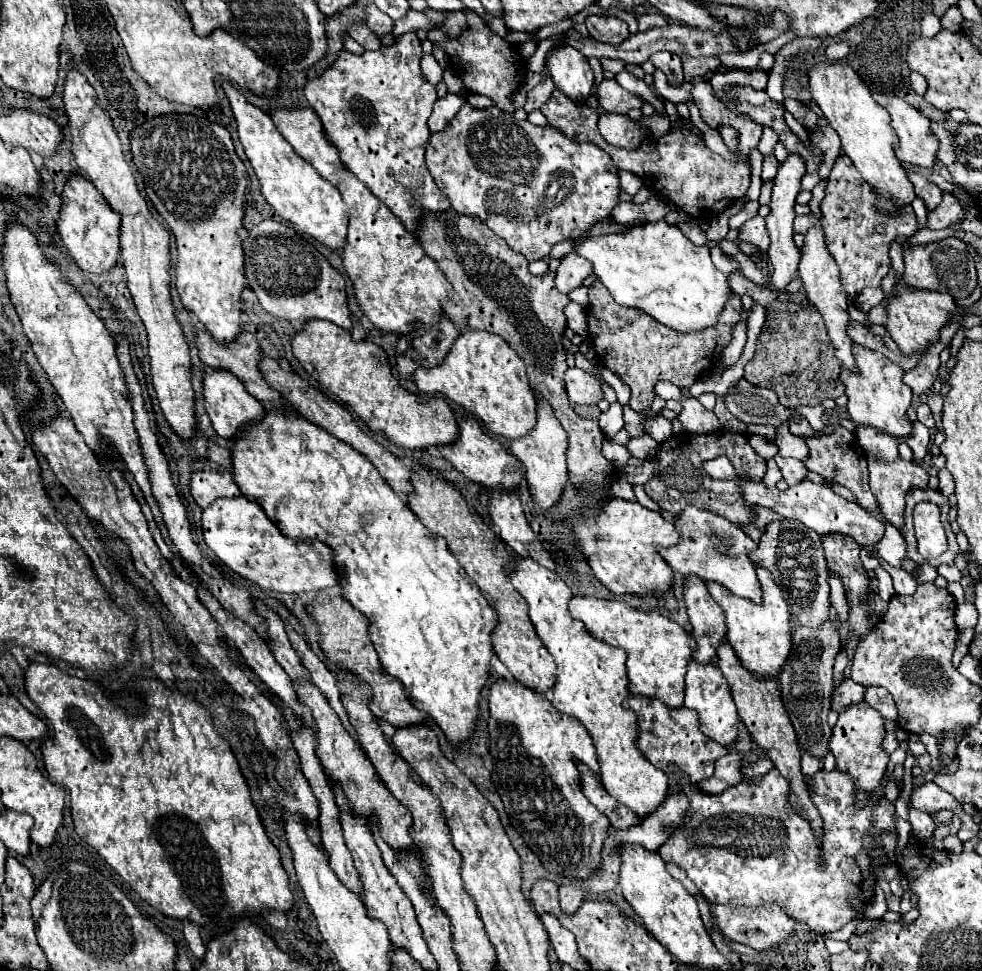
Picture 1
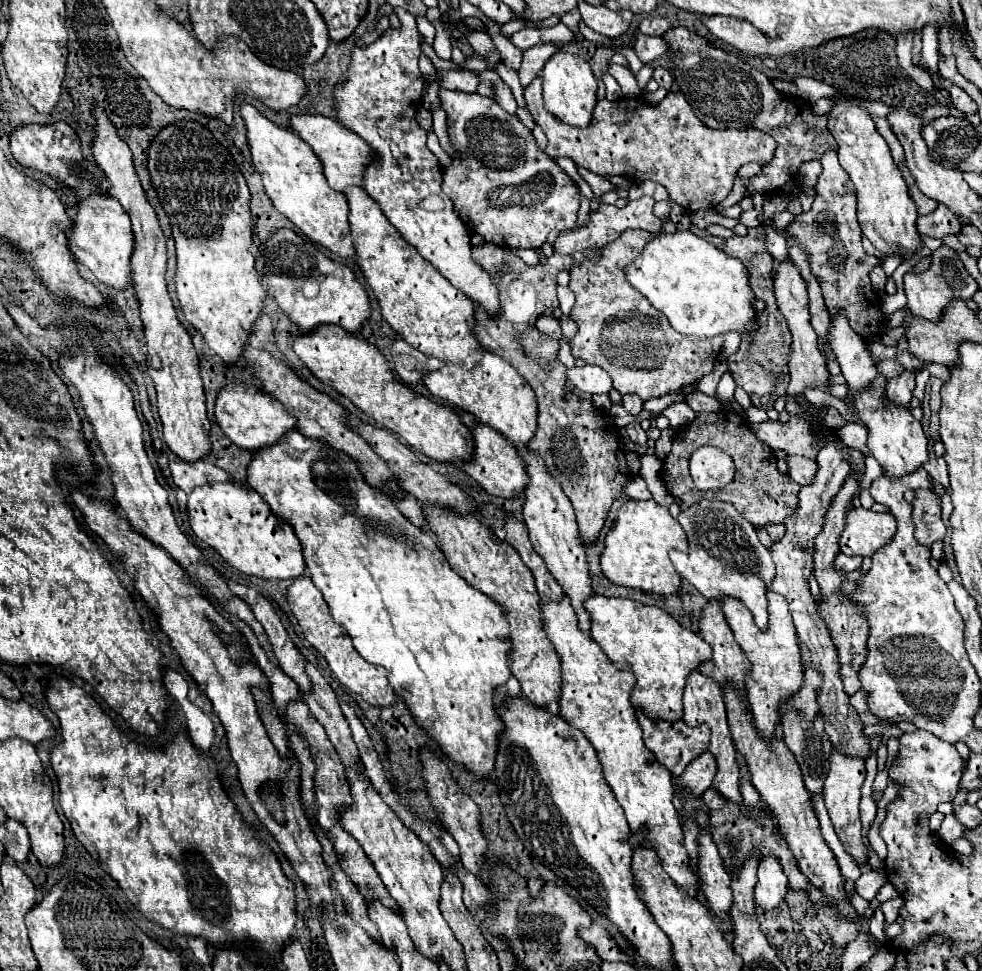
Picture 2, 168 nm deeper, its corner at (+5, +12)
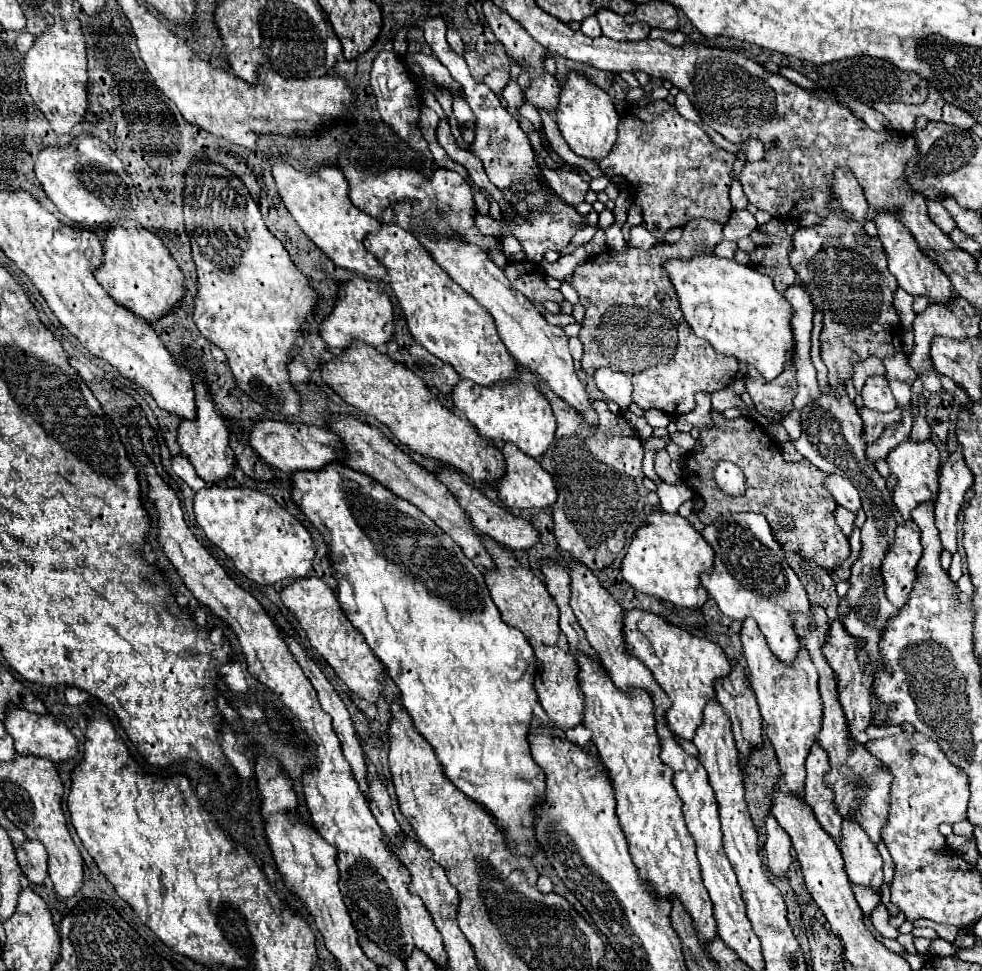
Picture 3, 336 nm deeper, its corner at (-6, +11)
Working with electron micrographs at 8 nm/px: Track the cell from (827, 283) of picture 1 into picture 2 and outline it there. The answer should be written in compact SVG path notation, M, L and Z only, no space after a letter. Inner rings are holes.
M834 316L830 328L830 346L852 392L862 392L878 376L876 362L870 358L862 342L864 340L850 328L846 316Z

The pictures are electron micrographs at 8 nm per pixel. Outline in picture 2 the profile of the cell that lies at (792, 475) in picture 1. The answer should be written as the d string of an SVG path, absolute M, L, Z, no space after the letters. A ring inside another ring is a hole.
M788 456L788 474L800 486L812 484L816 472L818 472L816 460L810 460L806 456Z

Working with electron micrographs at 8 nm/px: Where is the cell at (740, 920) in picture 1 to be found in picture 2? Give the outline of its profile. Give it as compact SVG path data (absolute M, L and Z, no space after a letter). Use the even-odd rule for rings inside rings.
M766 856L760 860L758 866L758 884L754 888L756 892L756 904L772 910L776 908L788 890L788 880L786 874L782 872L782 866L776 856Z

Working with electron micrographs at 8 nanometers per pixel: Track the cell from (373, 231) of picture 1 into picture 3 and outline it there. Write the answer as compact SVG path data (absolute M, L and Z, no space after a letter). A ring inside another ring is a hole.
M383 223L379 233L365 237L365 249L385 265L391 279L389 285L395 291L409 331L419 345L443 363L453 365L459 377L479 385L493 385L515 377L515 363L499 339L493 317L439 269L429 251L417 243L411 233L405 233L397 223Z

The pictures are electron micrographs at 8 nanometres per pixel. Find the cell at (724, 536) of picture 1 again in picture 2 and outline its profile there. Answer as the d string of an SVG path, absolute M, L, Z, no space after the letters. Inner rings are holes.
M700 500L686 512L680 512L678 522L682 524L690 552L670 552L670 560L678 574L688 580L706 600L720 602L722 598L738 598L752 612L754 622L760 630L768 628L768 600L766 590L774 580L776 570L768 548L764 548L756 536L756 528L736 512L728 502Z

